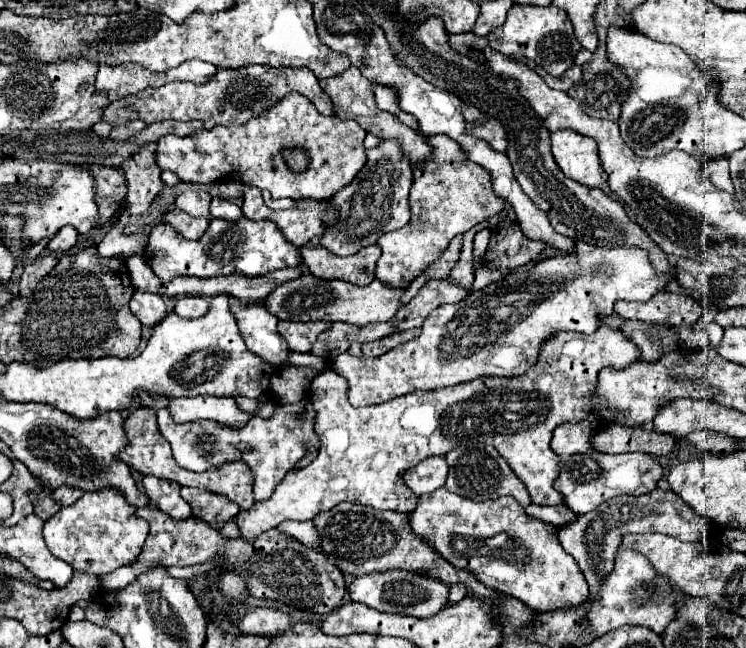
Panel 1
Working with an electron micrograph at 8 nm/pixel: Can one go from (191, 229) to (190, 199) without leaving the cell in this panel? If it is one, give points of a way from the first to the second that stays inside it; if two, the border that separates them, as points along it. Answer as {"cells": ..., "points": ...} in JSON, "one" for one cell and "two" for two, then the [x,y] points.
{"cells":"two","points":[[176,208],[180,208],[183,212],[186,212],[188,213],[188,215],[194,217],[211,218]]}

